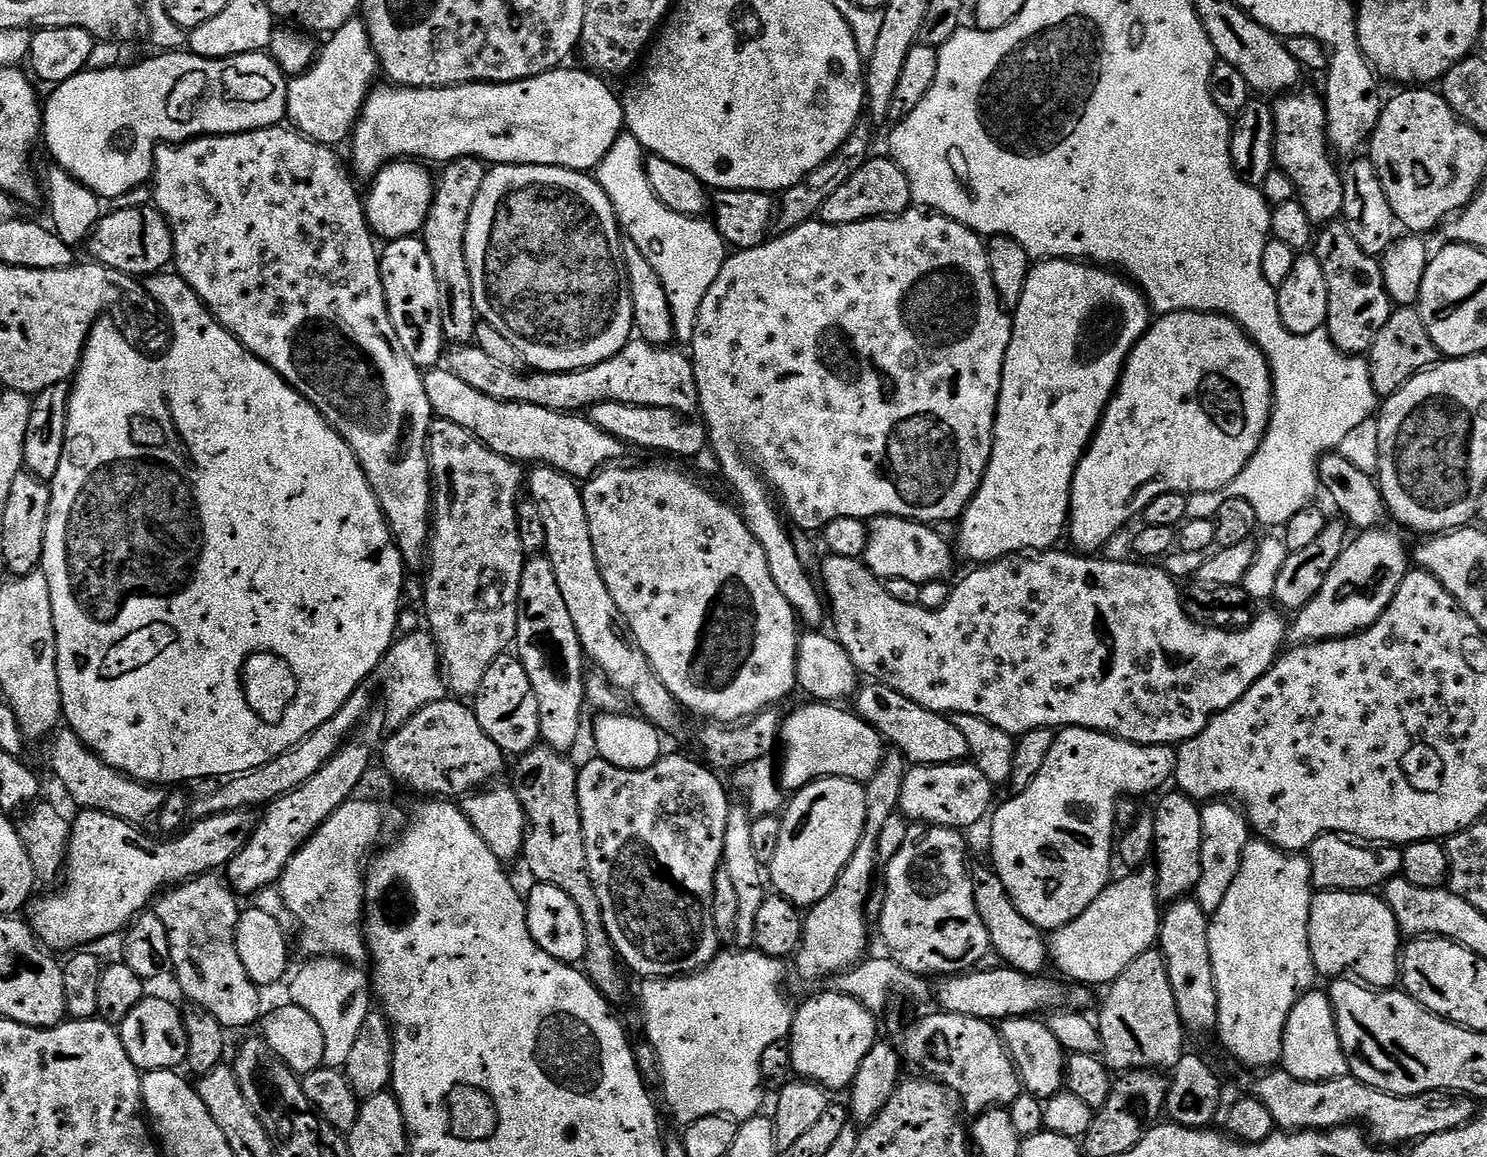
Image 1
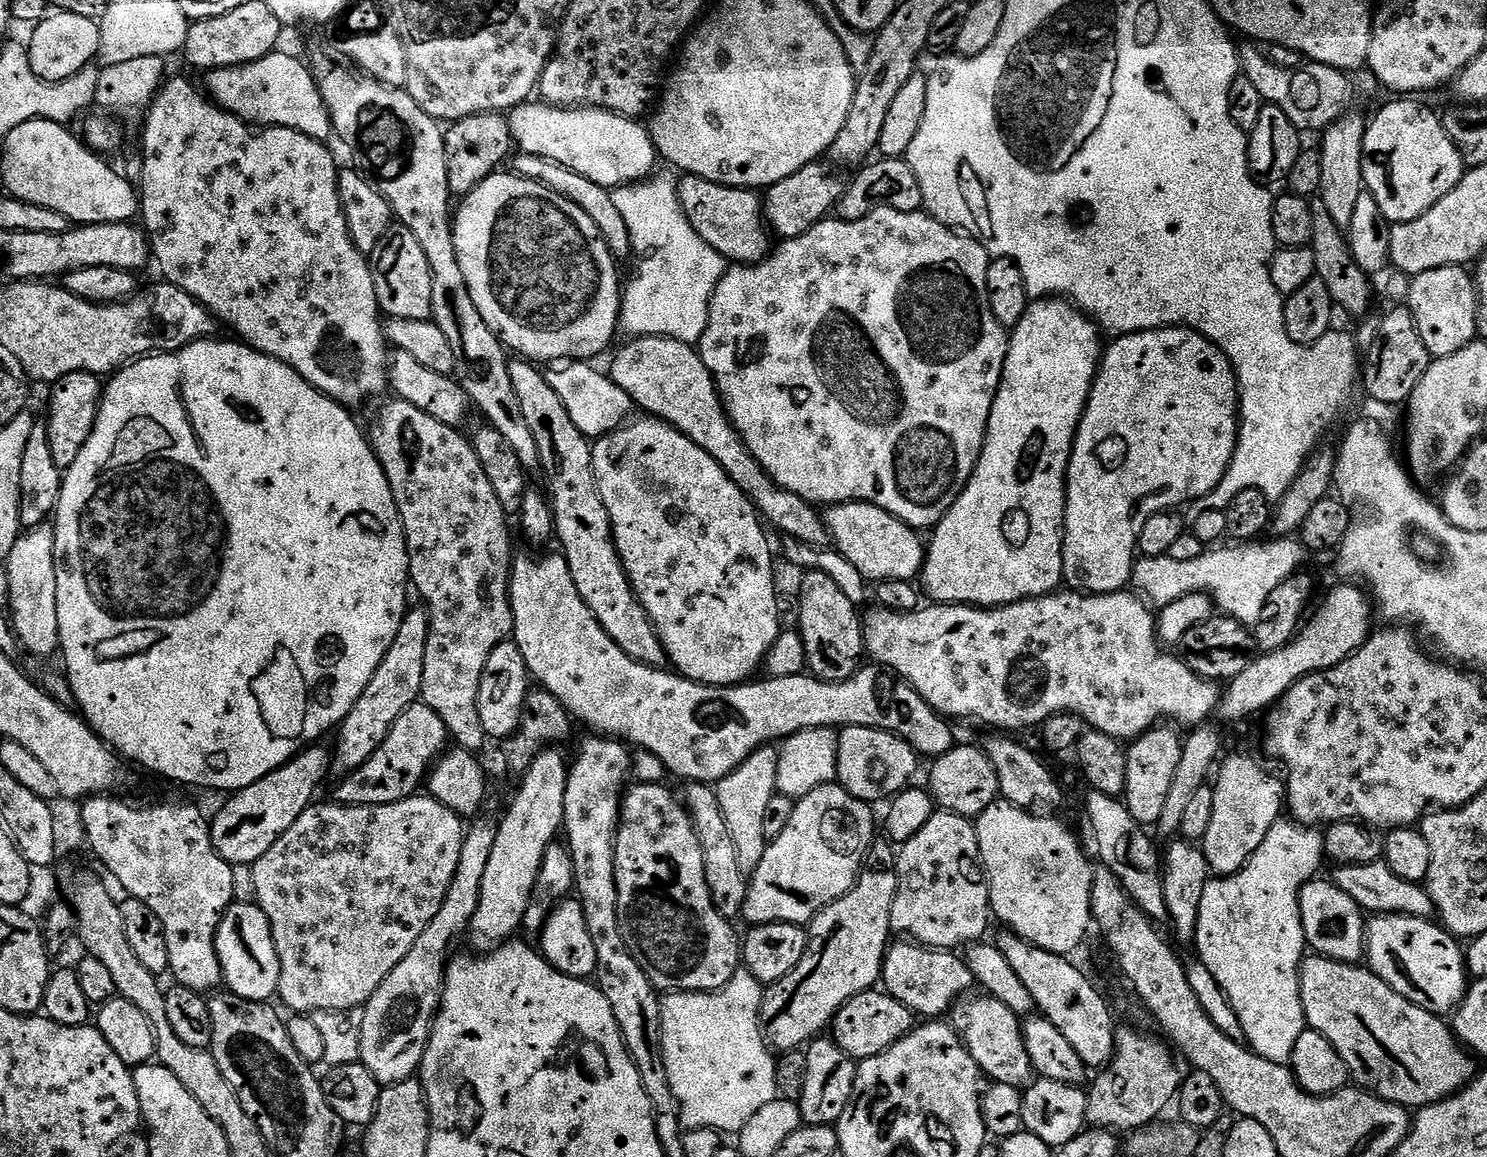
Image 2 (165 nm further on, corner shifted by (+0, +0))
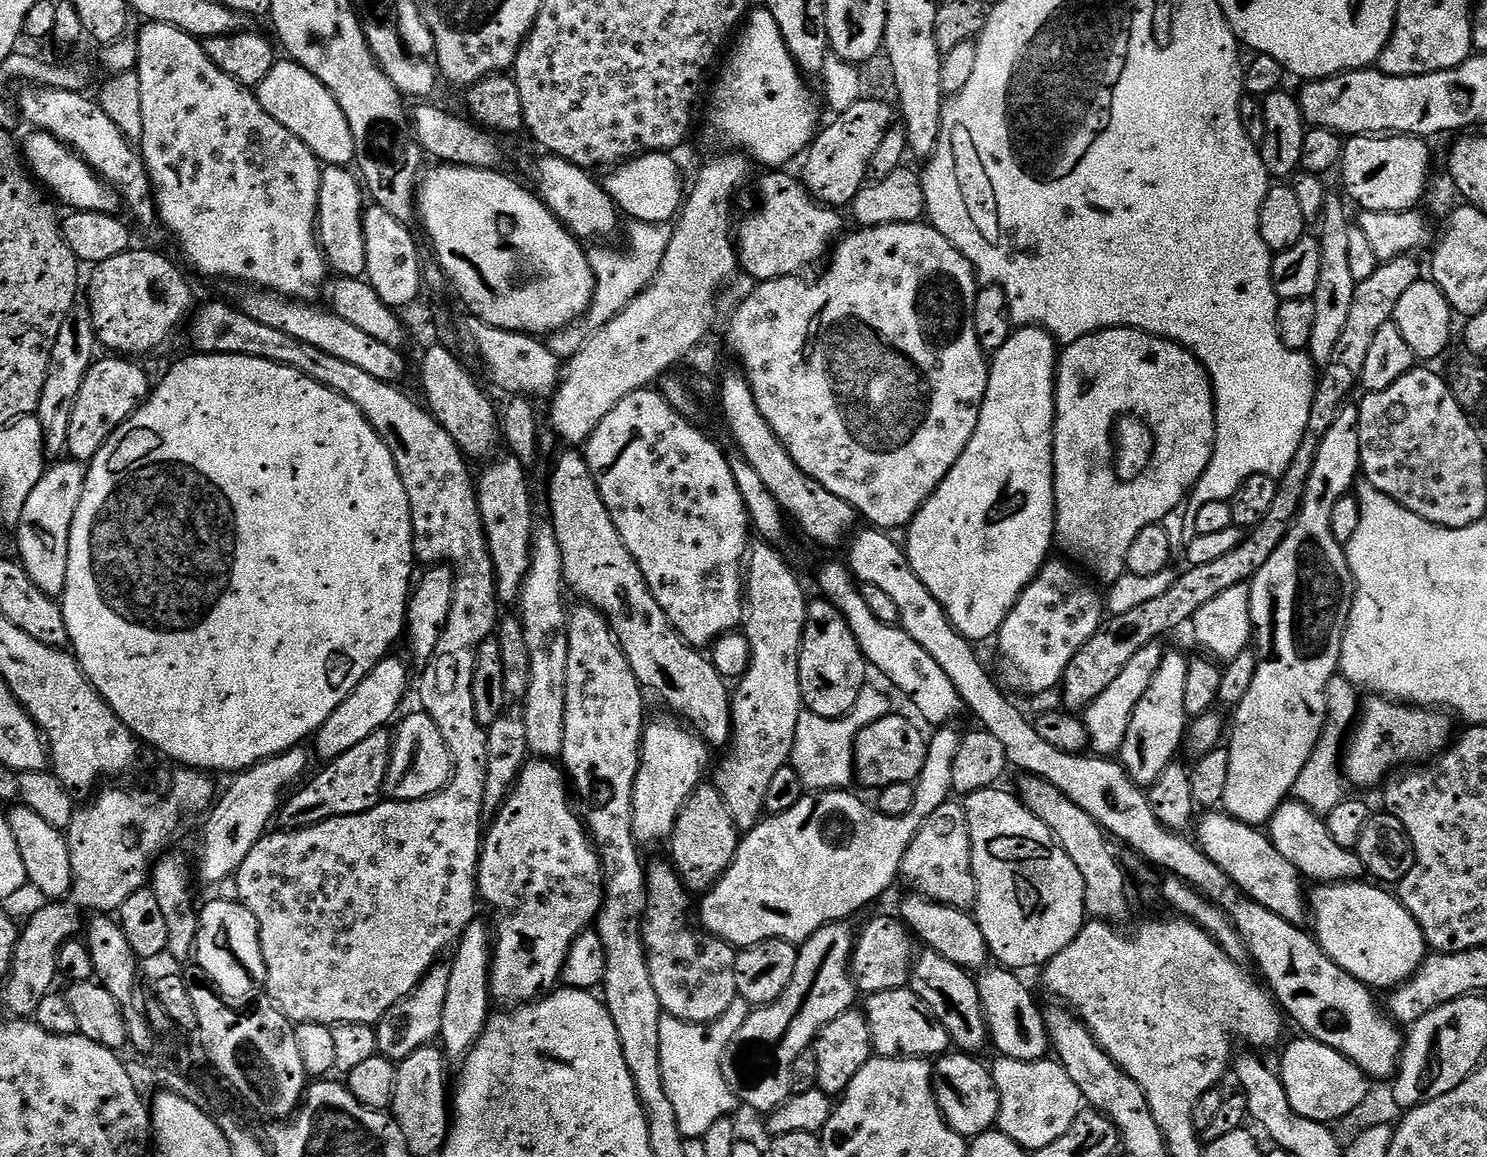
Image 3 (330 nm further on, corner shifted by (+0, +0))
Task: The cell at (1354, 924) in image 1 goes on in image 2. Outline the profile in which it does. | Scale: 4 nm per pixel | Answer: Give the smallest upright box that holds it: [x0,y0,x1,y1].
[1300,878,1366,964]

